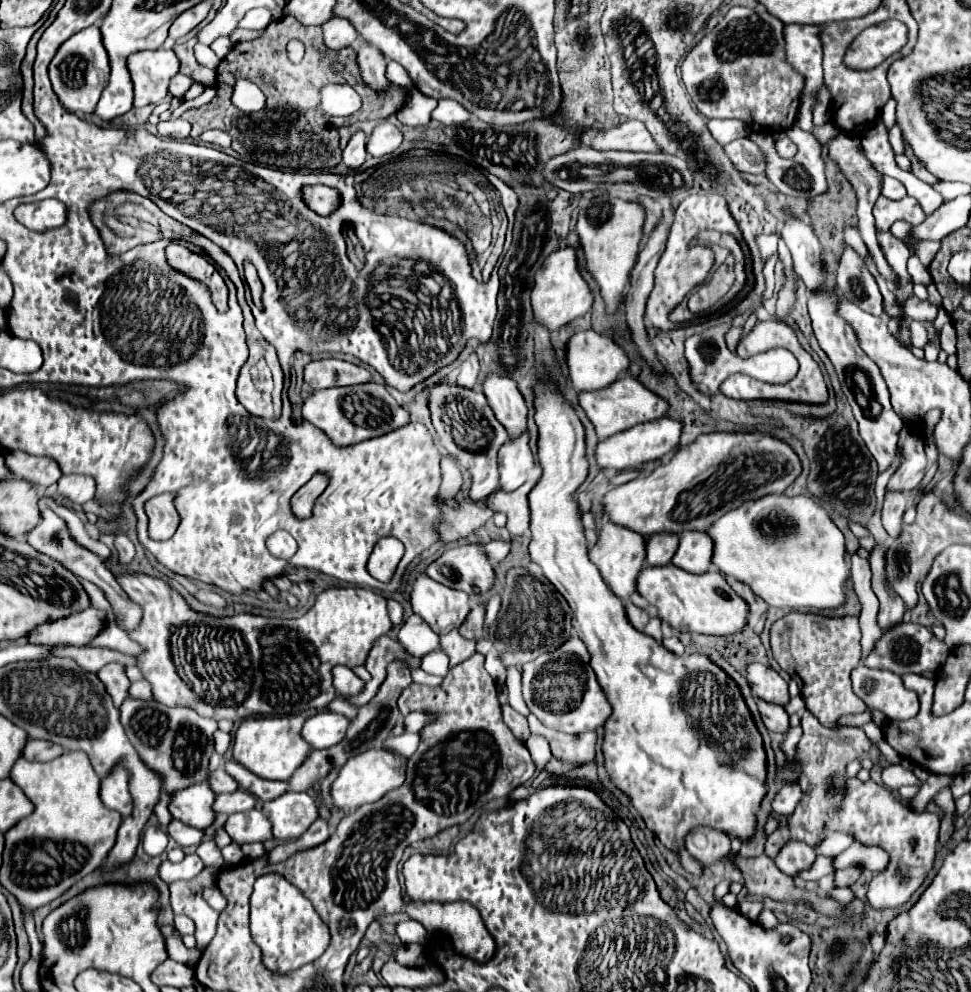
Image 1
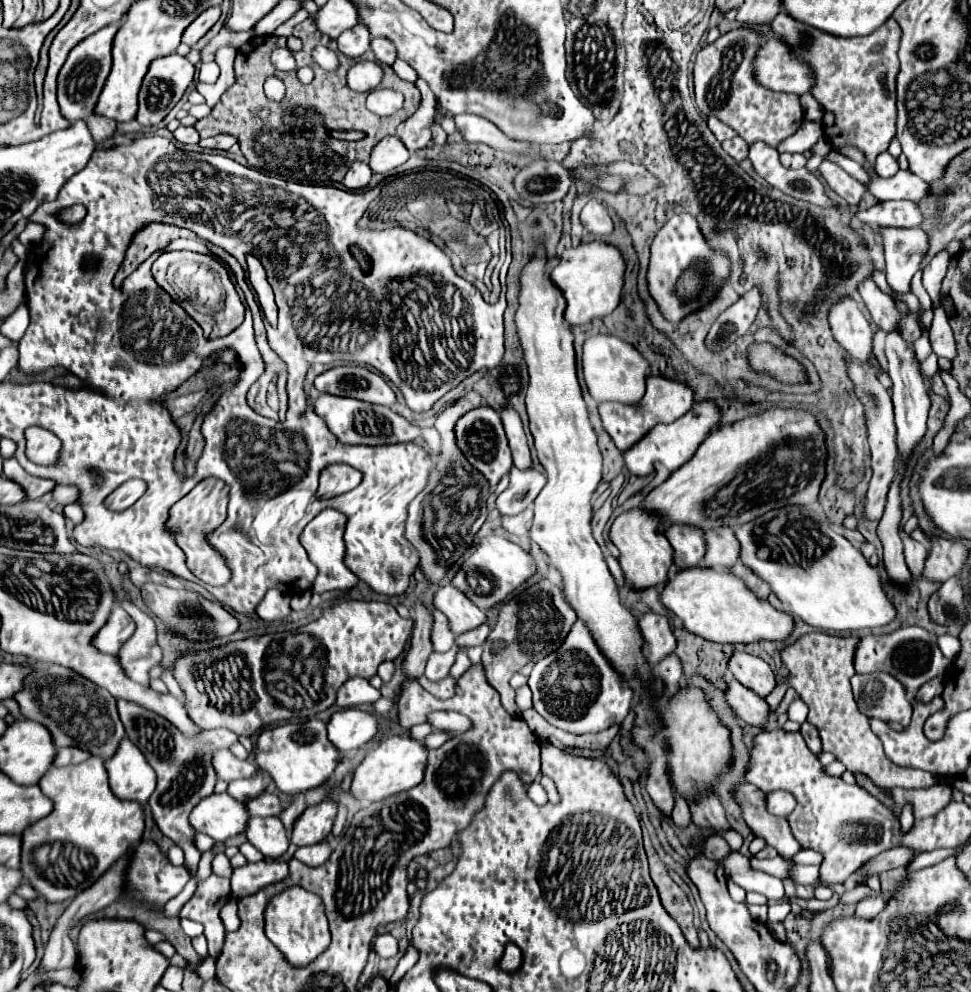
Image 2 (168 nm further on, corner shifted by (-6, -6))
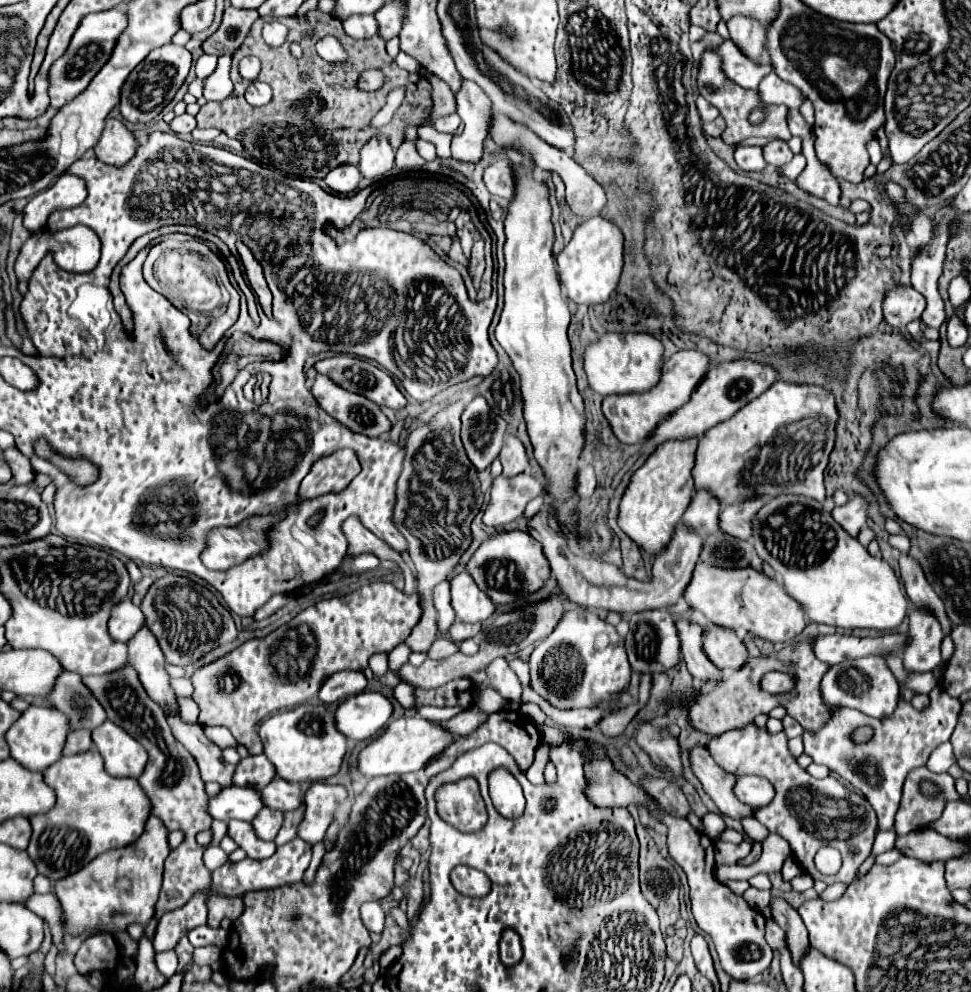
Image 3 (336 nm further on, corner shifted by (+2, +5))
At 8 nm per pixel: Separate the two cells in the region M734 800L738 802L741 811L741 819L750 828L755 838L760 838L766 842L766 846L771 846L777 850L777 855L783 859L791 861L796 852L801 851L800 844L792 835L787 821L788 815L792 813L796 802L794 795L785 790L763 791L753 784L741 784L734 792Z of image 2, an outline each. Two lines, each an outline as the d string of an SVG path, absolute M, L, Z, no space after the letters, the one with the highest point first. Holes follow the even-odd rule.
M741 784L734 792L734 800L738 802L741 819L750 828L755 838L766 842L777 850L777 855L791 861L796 852L801 851L800 844L792 835L787 818L769 814L765 809L765 791L753 784Z
M773 790L765 793L765 809L769 814L787 818L795 808L794 795L785 790Z

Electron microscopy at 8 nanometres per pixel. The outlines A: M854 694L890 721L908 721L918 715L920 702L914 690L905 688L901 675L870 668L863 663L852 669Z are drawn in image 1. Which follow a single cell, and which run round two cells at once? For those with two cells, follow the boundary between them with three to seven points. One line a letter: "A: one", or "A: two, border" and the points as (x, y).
A: one

